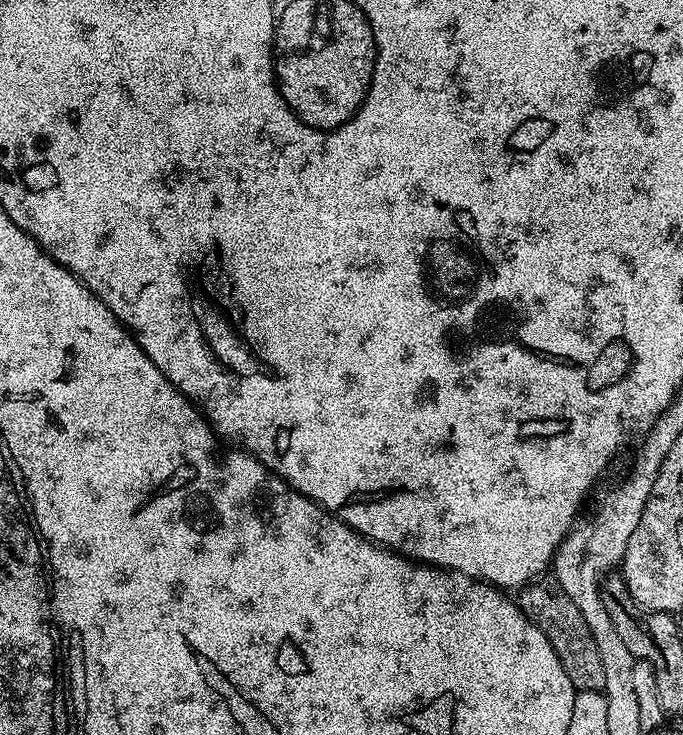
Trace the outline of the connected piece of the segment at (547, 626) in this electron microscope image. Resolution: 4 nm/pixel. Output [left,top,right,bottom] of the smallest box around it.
[518,582,606,692]

